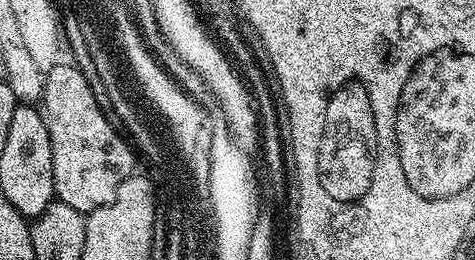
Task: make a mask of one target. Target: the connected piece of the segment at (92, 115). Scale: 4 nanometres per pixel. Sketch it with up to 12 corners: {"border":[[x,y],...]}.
{"border":[[67,60],[45,73],[55,197],[85,216],[136,155]]}

